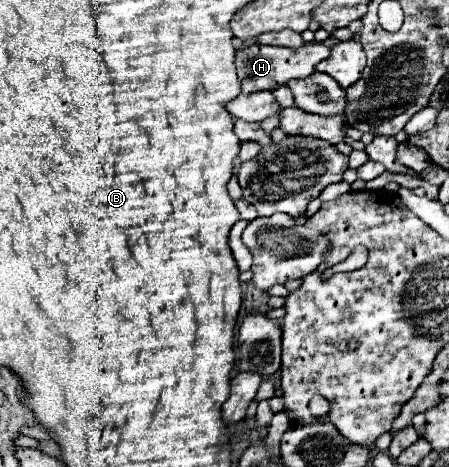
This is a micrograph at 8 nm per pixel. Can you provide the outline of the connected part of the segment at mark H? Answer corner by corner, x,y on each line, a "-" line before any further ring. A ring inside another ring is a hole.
321,42
303,44
301,48
283,48
283,46
265,46
265,44
251,44
245,48
239,48
235,52
235,66
237,76
241,80
241,92
251,94
259,90
275,90
279,86
285,86
293,78
305,78
311,72
315,72
315,64
325,60
329,56
329,48

